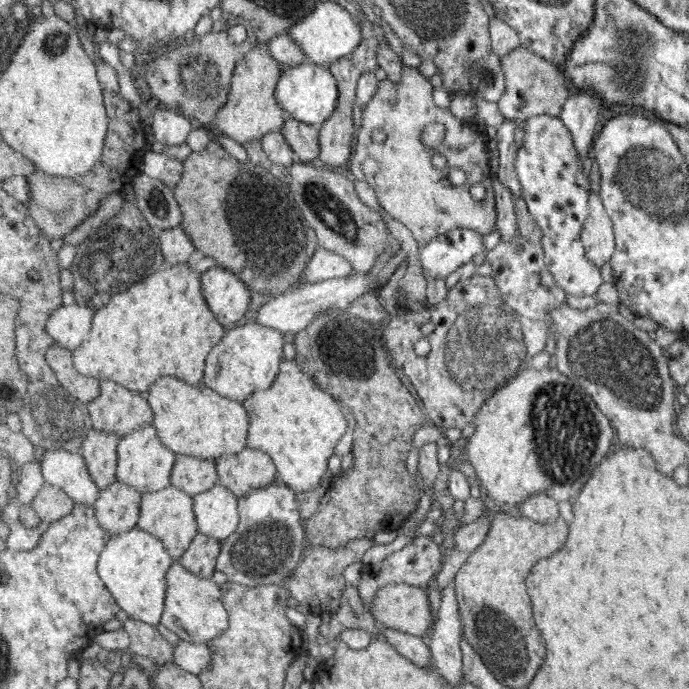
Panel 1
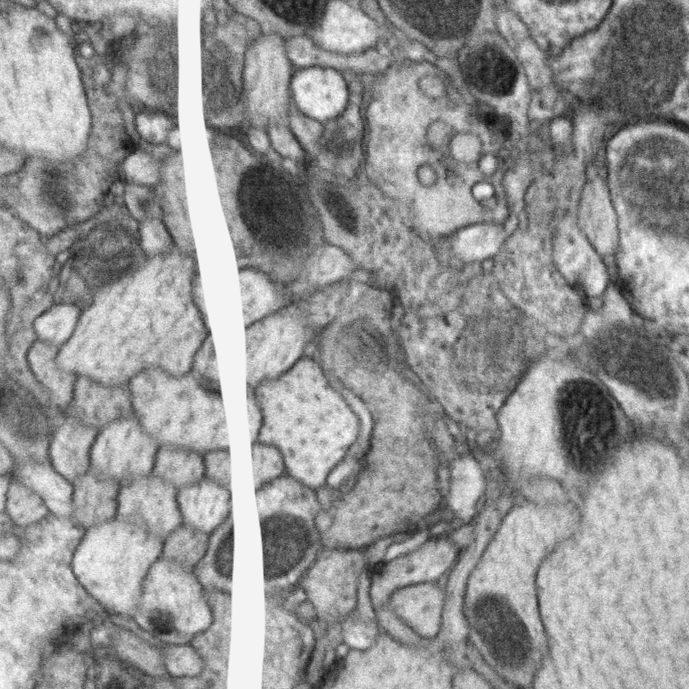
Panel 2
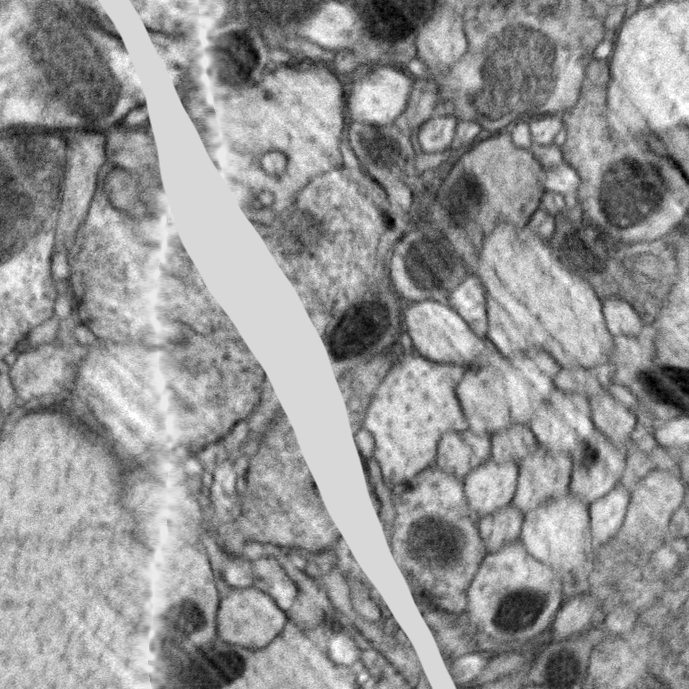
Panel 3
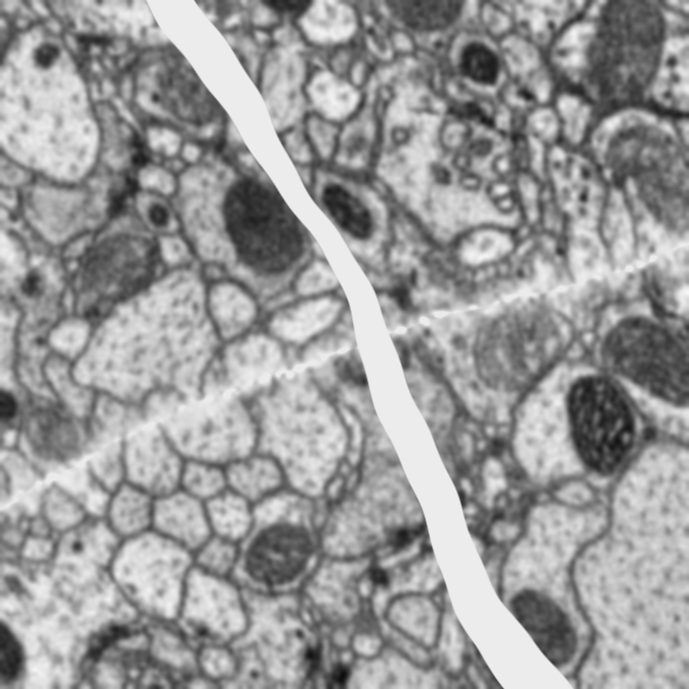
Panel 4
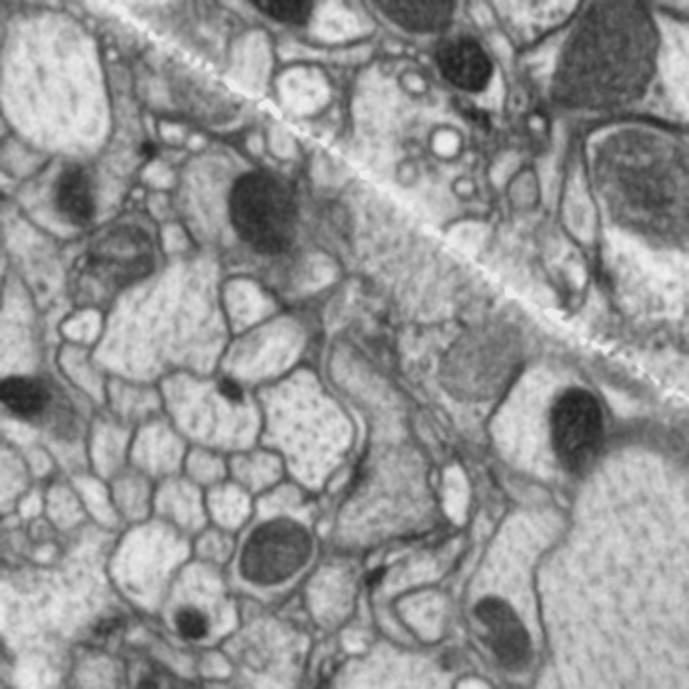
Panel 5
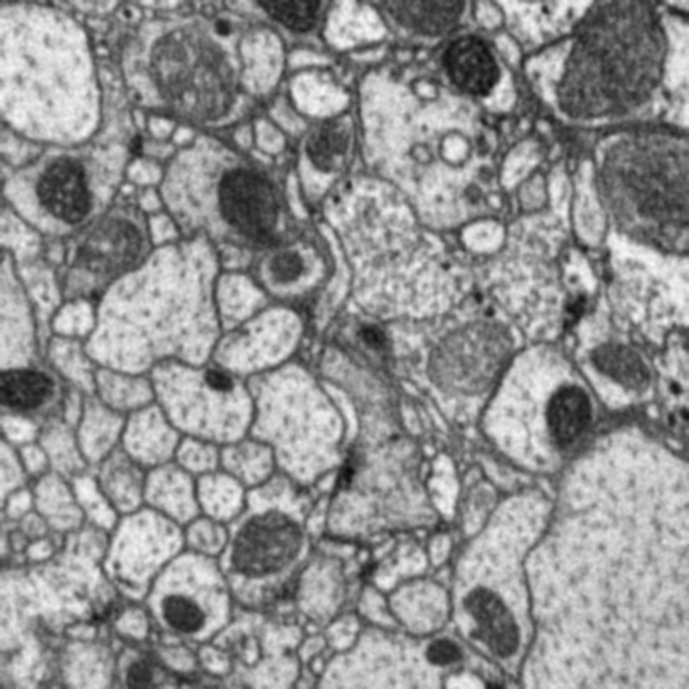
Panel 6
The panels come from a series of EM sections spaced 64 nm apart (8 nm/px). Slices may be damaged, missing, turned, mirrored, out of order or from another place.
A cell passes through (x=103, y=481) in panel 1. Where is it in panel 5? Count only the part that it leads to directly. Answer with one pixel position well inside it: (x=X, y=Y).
(x=109, y=443)

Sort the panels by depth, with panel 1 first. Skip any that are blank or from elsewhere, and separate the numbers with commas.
1, 4, 2, 5, 6, 3

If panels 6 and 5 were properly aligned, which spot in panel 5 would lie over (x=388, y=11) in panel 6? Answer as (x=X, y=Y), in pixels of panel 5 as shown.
(x=379, y=5)

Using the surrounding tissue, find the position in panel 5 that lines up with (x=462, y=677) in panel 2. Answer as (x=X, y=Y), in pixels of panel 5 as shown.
(x=465, y=684)

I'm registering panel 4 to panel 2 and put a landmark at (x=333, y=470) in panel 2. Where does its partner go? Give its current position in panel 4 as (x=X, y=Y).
(x=330, y=481)

